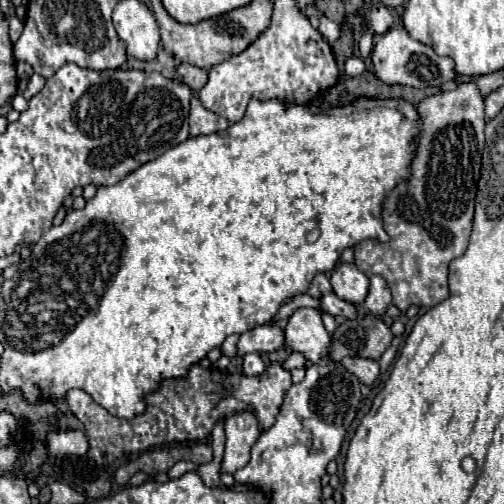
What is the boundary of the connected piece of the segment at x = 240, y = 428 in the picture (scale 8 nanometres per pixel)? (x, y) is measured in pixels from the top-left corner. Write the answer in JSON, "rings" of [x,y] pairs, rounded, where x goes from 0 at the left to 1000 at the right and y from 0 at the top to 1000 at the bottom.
{"rings":[[[476,817],[448,833],[448,893],[437,921],[437,940],[464,940],[496,913],[496,889],[516,865],[512,833],[500,817]]]}

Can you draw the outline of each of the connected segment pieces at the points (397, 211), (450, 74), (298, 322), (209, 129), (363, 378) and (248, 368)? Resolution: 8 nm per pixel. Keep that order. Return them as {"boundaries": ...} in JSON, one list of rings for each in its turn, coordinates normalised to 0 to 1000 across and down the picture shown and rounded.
{"boundaries":[[[[913,163],[909,175],[877,183],[869,190],[853,190],[829,206],[829,222],[837,234],[837,262],[829,278],[829,302],[817,321],[817,345],[802,357],[762,401],[762,452],[774,468],[774,480],[758,484],[750,476],[718,476],[702,488],[706,528],[726,548],[758,548],[778,575],[778,603],[806,619],[810,607],[865,607],[893,587],[889,579],[889,524],[917,508],[929,472],[937,460],[940,433],[940,393],[944,369],[952,357],[956,329],[956,298],[960,298],[960,194],[944,171],[944,163]]],[[[774,56],[766,67],[750,75],[738,99],[738,127],[746,151],[766,167],[806,167],[817,175],[845,175],[845,171],[873,171],[905,155],[897,115],[869,111],[857,91],[813,75],[813,67],[802,56]]],[[[591,611],[563,651],[563,671],[583,698],[595,698],[623,722],[635,722],[651,706],[655,663],[639,643],[635,615]]],[[[385,190],[377,202],[377,270],[397,270],[397,266],[425,266],[437,258],[452,254],[452,238],[440,230],[429,230],[425,222],[413,222],[397,198]]],[[[683,710],[679,714],[683,730],[702,742],[718,762],[738,762],[754,738],[746,714],[726,714],[726,710]]],[[[492,702],[492,706],[484,706],[480,730],[484,730],[488,746],[516,746],[528,726],[524,726],[524,718],[520,718],[520,710],[512,702]]]]}

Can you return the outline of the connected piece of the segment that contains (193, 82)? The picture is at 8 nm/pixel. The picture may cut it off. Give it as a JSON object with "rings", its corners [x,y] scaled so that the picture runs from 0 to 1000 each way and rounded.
{"rings":[[[357,127],[353,139],[349,139],[345,159],[369,167],[369,171],[381,175],[385,183],[393,183],[393,179],[409,167],[413,147],[409,147],[409,139],[389,135],[389,131],[381,131],[381,127]]]}

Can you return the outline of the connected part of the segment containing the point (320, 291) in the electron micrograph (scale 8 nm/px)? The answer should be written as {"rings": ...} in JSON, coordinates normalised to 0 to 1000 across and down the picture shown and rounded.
{"rings":[[[627,544],[623,556],[619,556],[619,563],[615,563],[615,571],[611,571],[611,583],[619,591],[639,591],[651,579],[659,579],[659,567],[655,567],[651,548],[647,544]]]}

